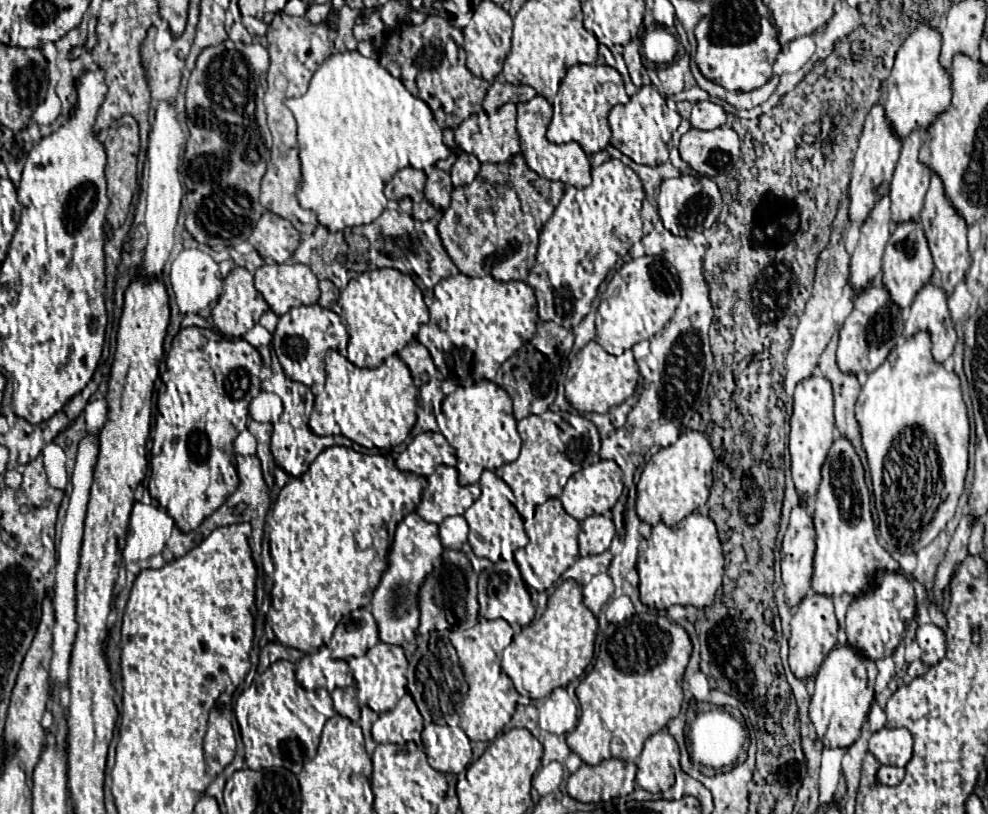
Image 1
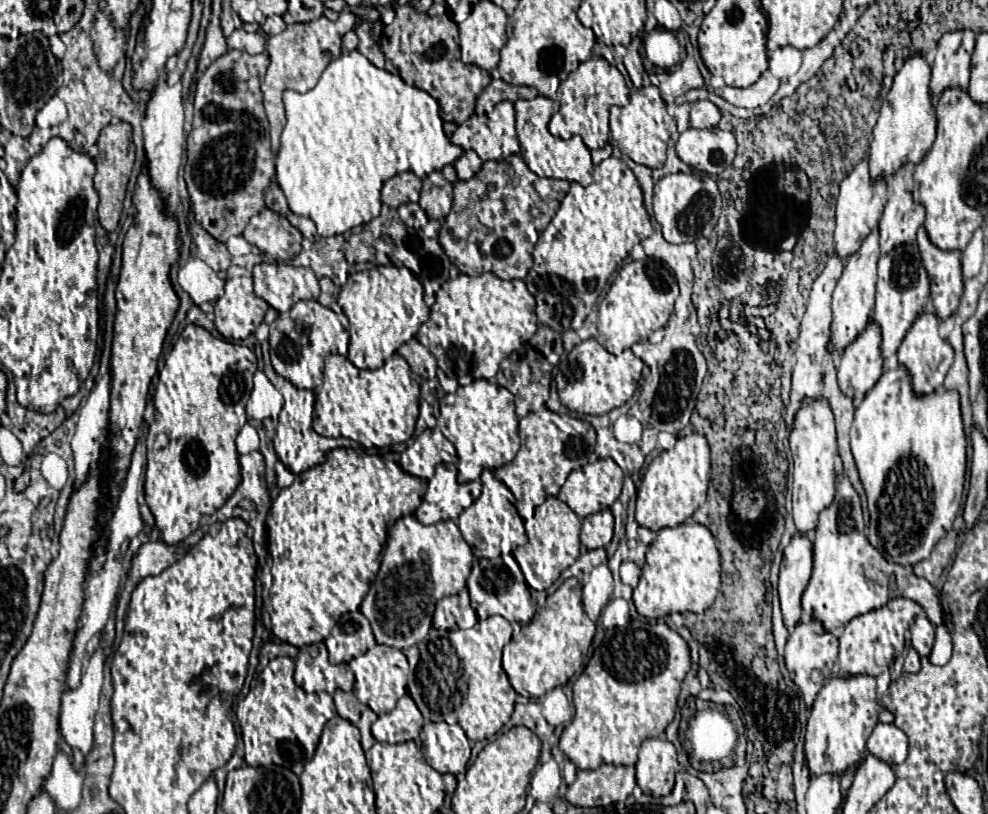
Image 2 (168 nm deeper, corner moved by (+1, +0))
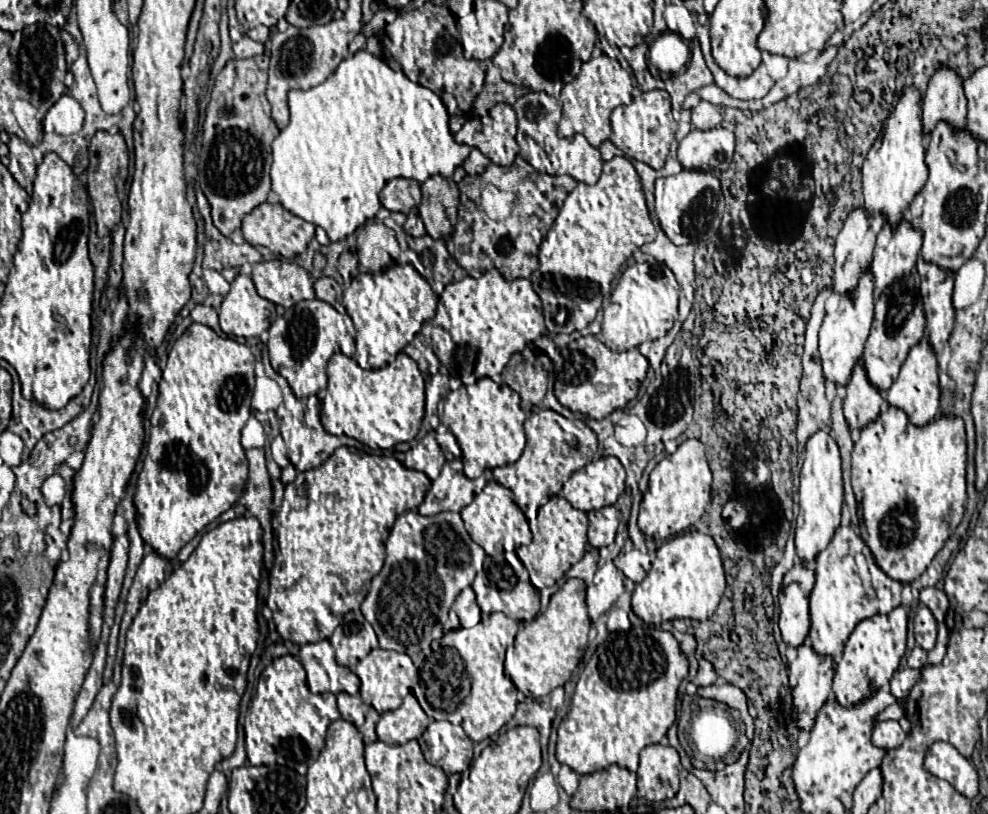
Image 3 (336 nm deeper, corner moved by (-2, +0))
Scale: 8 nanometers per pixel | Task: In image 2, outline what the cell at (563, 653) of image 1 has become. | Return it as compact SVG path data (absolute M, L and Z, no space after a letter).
M566 579L546 605L528 625L512 622L513 634L510 643L502 651L502 667L516 691L526 689L530 697L538 699L556 685L564 685L572 675L582 671L584 655L594 638L596 625L588 619L582 607L582 585L578 579Z

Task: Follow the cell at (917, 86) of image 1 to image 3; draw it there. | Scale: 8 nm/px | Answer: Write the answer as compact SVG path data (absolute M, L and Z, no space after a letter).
M905 87L893 113L883 123L879 137L875 139L869 155L863 163L863 197L865 211L869 215L885 213L889 223L897 223L903 211L909 207L913 197L925 185L929 169L925 167L925 147L923 147L923 121L921 121L921 93L917 87Z

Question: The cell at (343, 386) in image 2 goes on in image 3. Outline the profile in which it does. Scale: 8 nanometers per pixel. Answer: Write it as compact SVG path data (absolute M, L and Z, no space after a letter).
M335 353L329 359L326 372L328 384L326 395L322 400L321 423L327 432L336 436L353 437L363 445L379 447L379 449L391 449L397 443L413 441L417 437L421 419L425 414L425 378L411 357L399 353L391 365L375 371L365 371L351 357L345 357L343 353Z

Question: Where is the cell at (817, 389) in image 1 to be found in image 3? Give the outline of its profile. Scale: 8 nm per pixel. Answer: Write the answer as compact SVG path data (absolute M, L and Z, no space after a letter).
M829 431L813 433L805 443L805 461L801 467L801 485L799 485L799 517L795 527L795 547L799 559L809 565L819 551L831 541L839 521L843 505L843 479L841 479L841 457L839 447Z

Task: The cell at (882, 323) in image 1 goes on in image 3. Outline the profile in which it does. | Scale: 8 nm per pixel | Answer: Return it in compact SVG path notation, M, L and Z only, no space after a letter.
M859 359L853 367L851 379L847 383L847 395L845 395L845 401L843 401L845 419L847 419L849 427L861 429L869 421L877 419L881 403L883 403L881 393L877 391L877 387L873 387L869 383L869 377L865 375L863 359Z

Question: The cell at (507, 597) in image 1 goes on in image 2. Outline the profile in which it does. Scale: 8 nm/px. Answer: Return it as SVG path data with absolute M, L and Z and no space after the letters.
M502 553L498 559L478 559L472 567L472 575L468 577L470 601L480 619L486 619L490 615L502 615L508 621L528 623L536 613L536 601L532 597L531 589L516 559L510 557L510 553Z

